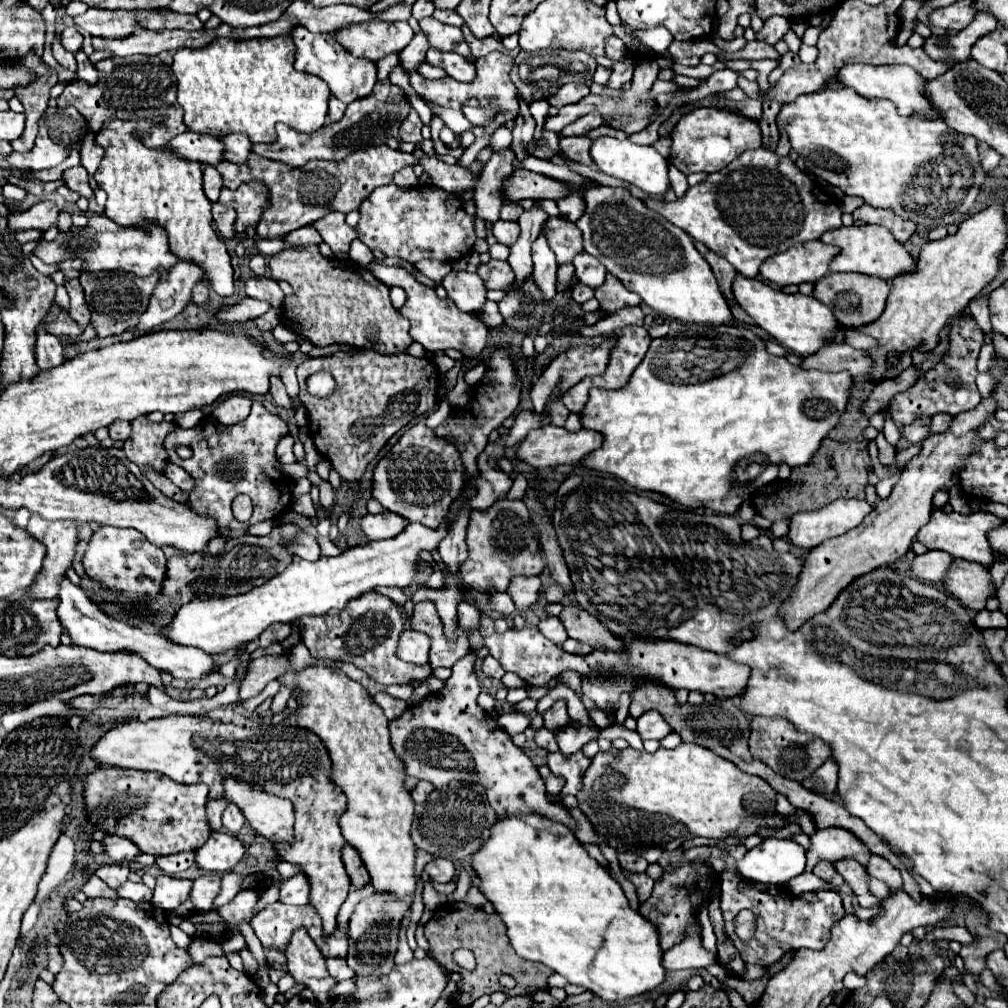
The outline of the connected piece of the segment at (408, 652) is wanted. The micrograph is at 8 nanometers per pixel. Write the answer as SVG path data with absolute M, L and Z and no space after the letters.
M406 629L400 635L400 645L398 645L398 657L410 663L428 663L428 653L430 653L430 637L426 633Z

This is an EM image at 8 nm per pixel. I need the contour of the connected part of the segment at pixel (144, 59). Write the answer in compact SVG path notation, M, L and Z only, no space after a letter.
M130 55L130 57L110 57L96 63L98 81L88 85L84 81L70 81L64 93L58 97L58 107L74 105L86 119L88 127L96 133L106 119L154 119L164 117L162 129L152 129L144 143L150 147L164 147L172 137L186 131L182 121L182 107L176 101L176 77L168 65L158 57Z

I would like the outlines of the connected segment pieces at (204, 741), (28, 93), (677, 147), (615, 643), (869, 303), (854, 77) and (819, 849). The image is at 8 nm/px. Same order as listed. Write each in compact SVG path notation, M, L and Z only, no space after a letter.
M168 715L162 719L150 721L128 721L122 725L112 727L92 749L92 757L98 763L126 767L126 769L142 769L142 771L156 771L162 773L176 783L206 783L210 789L210 797L218 799L224 797L224 777L236 777L260 791L272 793L276 797L286 797L294 803L296 811L296 841L292 845L280 845L280 853L284 853L284 861L296 863L308 875L312 883L310 903L316 907L324 921L324 933L334 933L336 929L336 913L340 905L346 901L350 889L350 877L342 863L342 847L344 837L340 833L340 817L344 815L348 801L344 791L334 785L330 779L332 775L332 759L324 745L324 741L310 729L302 729L298 725L268 725L268 727L238 727L232 723L214 721L210 717L180 717Z
M34 51L22 55L18 61L20 61L20 65L24 65L24 69L28 69L30 73L38 75L28 85L14 87L14 95L24 105L26 118L24 133L22 133L20 139L16 139L12 143L12 149L18 151L18 153L28 153L34 147L34 139L36 139L38 134L38 119L42 117L44 109L48 107L50 89L58 81L58 73L56 73L56 69L46 65L42 61L42 57L38 57Z
M698 107L682 115L680 121L674 125L670 137L672 137L672 151L668 161L686 175L698 171L706 171L706 173L720 171L744 151L762 145L758 121L746 119L734 111L718 109L718 107Z
M574 603L564 605L558 617L568 631L568 637L578 639L580 643L588 643L592 647L608 647L608 649L622 647L622 641L616 639L608 629L604 629L604 625L600 625L596 617L592 617L588 611L584 611Z
M830 273L824 275L814 285L814 297L828 305L836 317L836 321L844 327L862 327L868 323L874 323L876 317L882 315L886 307L890 287L886 281L862 275L862 273Z
M848 63L836 73L836 79L844 87L852 87L864 99L888 99L888 101L892 101L898 107L900 115L922 113L922 115L930 115L934 119L938 117L922 93L924 79L908 65L878 65L876 67L876 65L864 65L864 63Z
M828 827L810 837L812 847L806 851L805 871L812 872L816 863L826 861L842 861L842 859L854 859L860 865L866 865L870 859L868 847L850 831L840 827Z

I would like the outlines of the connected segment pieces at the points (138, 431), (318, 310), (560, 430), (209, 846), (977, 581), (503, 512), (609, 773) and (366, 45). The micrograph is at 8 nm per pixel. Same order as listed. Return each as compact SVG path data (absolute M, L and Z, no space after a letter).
M146 417L132 421L132 437L124 443L128 459L142 469L152 467L156 473L164 473L164 467L168 465L164 439L168 433L176 431L176 427L176 423L152 423Z
M302 245L272 255L268 267L274 279L288 281L296 291L280 309L282 323L298 335L308 337L316 347L348 343L384 355L398 355L406 353L412 345L412 337L408 335L410 323L394 309L388 297L388 285L352 259L328 259L318 251L318 245Z
M544 425L538 429L532 429L528 437L518 447L518 459L526 461L528 465L536 469L546 469L554 465L578 465L586 455L600 449L602 435L592 429L580 429L580 431L568 431L566 427L558 425Z
M212 831L210 839L196 851L196 865L208 873L230 871L246 853L240 839L224 831Z
M956 559L956 565L952 565L952 573L944 577L946 591L960 599L964 607L970 609L984 609L988 599L996 595L996 585L992 583L992 575L988 567L964 559Z
M504 499L492 505L488 513L476 513L466 531L466 543L470 555L460 567L460 575L464 585L472 591L484 595L504 593L514 575L532 577L540 575L544 569L540 545L534 541L534 531L530 529L530 513L524 501Z
M682 743L676 749L658 749L656 753L634 751L632 747L624 751L618 751L614 747L604 753L600 751L592 759L590 769L584 773L582 783L584 787L576 795L580 801L580 809L608 839L610 845L624 849L634 849L634 845L646 845L674 851L688 839L688 831L696 837L724 839L736 833L744 819L760 819L776 811L776 791L762 777L744 773L732 761L718 757L716 753L700 745L688 743Z
M370 21L368 25L352 25L352 29L342 29L336 33L340 45L344 45L354 57L364 57L370 61L398 53L412 41L412 37L414 31L406 21Z

